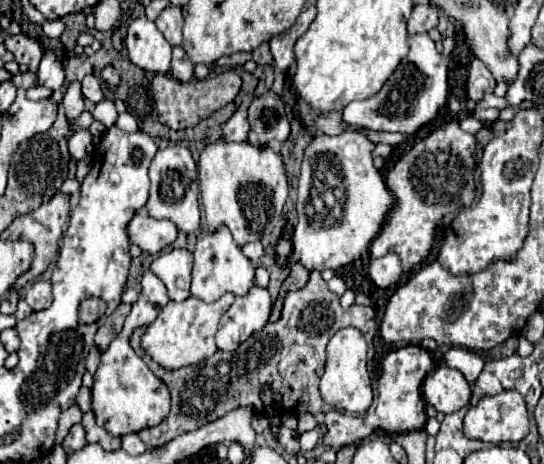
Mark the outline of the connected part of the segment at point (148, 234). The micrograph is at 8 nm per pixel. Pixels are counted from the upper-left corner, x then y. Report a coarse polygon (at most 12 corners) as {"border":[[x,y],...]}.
{"border":[[145,208],[127,226],[129,240],[149,254],[177,238],[173,222]]}

